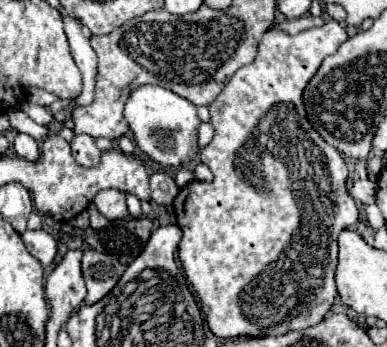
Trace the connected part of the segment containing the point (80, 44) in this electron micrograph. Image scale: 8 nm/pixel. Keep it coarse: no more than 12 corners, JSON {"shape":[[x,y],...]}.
{"shape":[[62,16],[72,58],[82,72],[82,92],[70,104],[94,100],[98,58],[82,36],[80,22]]}

